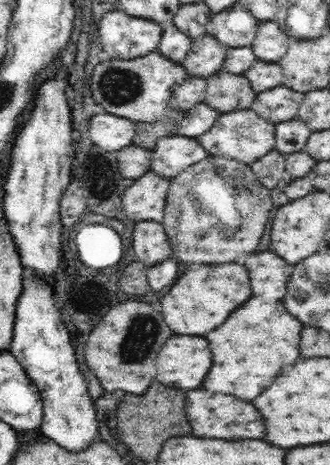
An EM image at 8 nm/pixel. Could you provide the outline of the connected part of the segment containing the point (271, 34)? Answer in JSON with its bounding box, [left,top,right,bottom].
[252,20,290,62]

